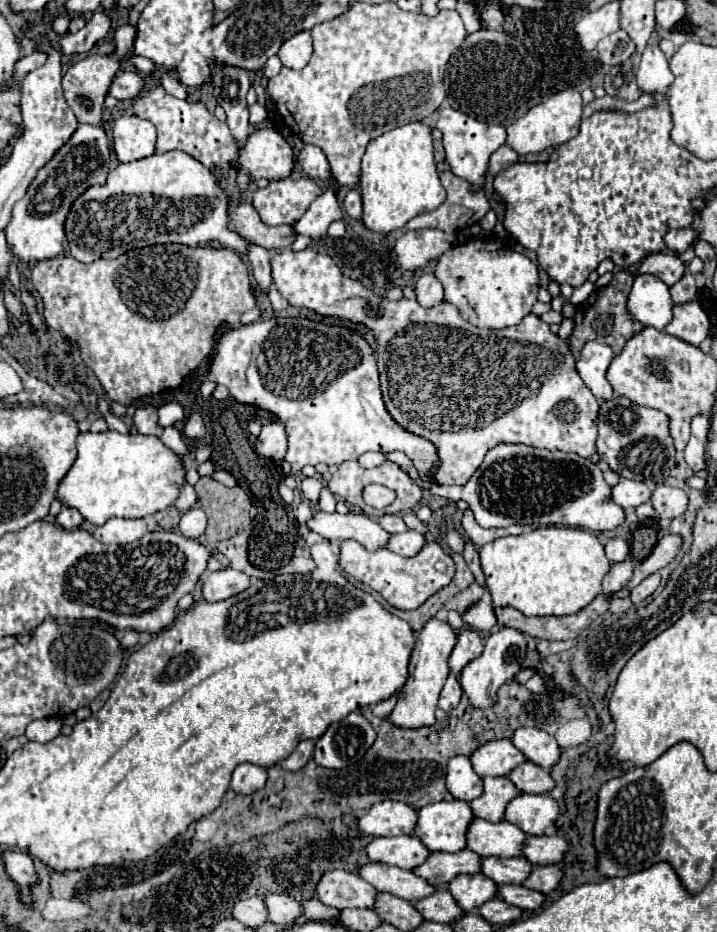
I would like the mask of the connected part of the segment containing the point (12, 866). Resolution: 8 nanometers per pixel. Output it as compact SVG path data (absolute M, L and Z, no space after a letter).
M3 850L3 852L1 852L1 860L3 860L3 864L5 864L7 876L9 876L9 878L15 882L15 886L19 888L21 902L25 902L27 906L33 906L31 888L37 886L37 882L39 882L39 876L37 876L37 872L35 872L33 858L31 858L27 852L21 852L21 850L15 850L15 852Z

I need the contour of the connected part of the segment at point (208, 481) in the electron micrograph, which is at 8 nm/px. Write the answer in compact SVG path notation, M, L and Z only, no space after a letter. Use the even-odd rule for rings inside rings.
M203 476L197 486L195 486L197 494L199 494L199 502L197 506L201 506L209 518L205 534L201 536L201 542L221 542L227 540L231 536L235 536L239 530L247 528L251 524L251 498L249 494L245 494L245 490L241 486L235 488L227 488L221 482L215 482L211 476Z

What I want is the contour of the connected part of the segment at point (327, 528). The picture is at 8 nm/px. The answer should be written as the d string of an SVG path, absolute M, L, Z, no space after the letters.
M319 510L309 520L309 528L329 540L353 538L369 552L385 548L391 538L391 534L383 530L377 520L365 514L339 514L339 512L327 514Z

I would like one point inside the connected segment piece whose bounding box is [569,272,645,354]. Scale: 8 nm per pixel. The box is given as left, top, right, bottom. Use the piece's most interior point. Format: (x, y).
(604, 317)

